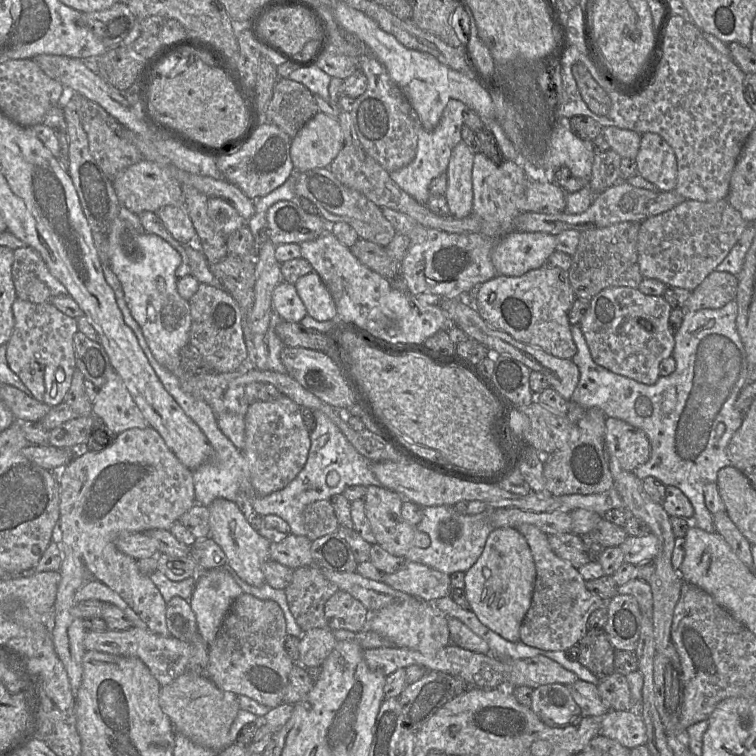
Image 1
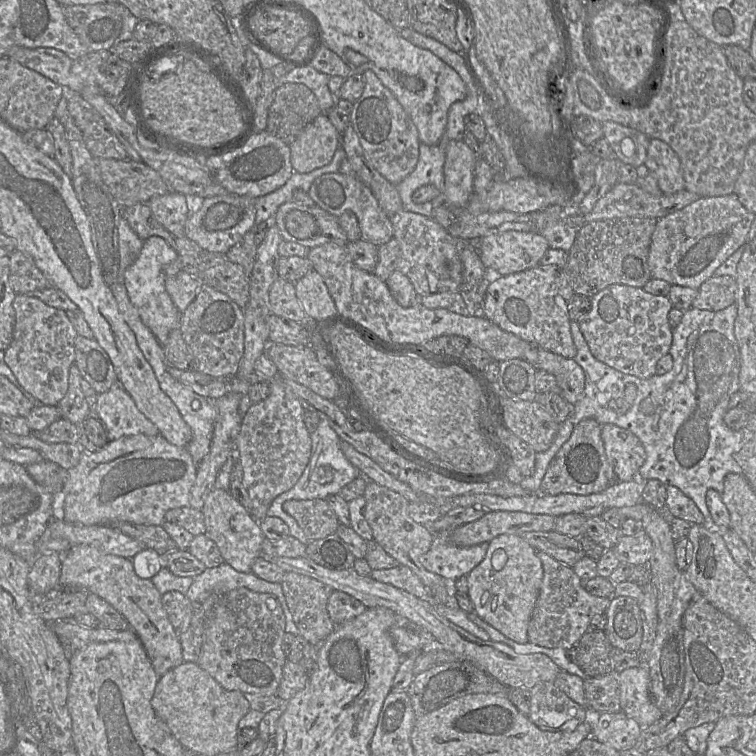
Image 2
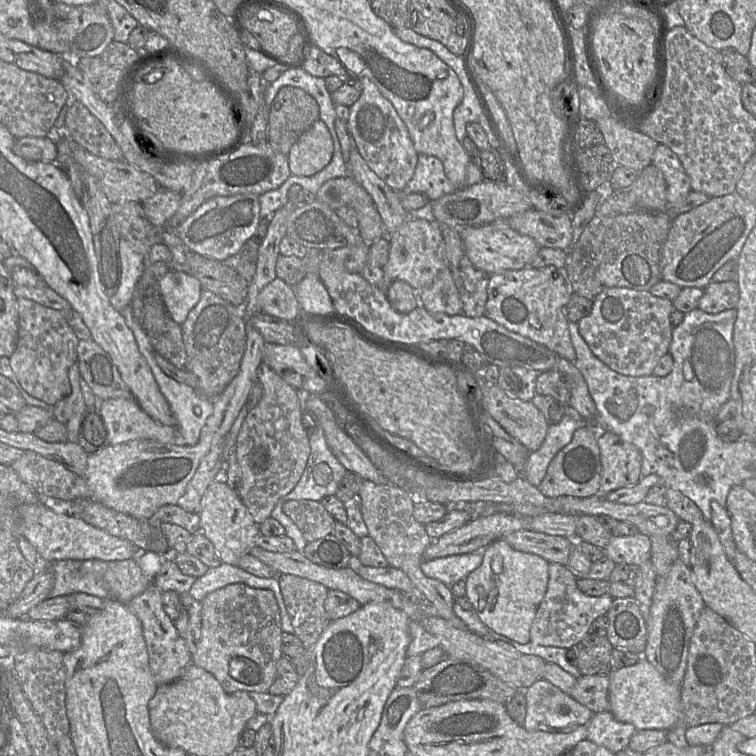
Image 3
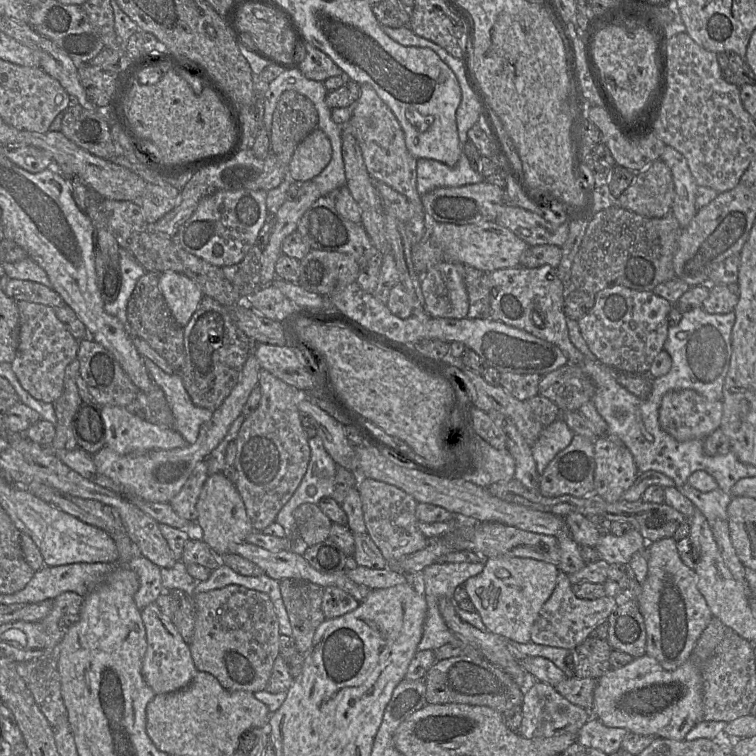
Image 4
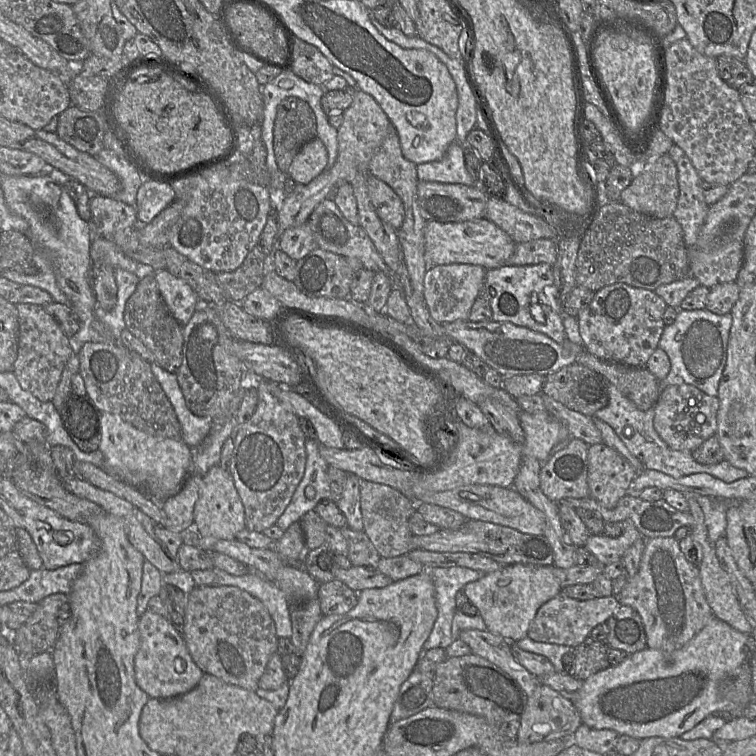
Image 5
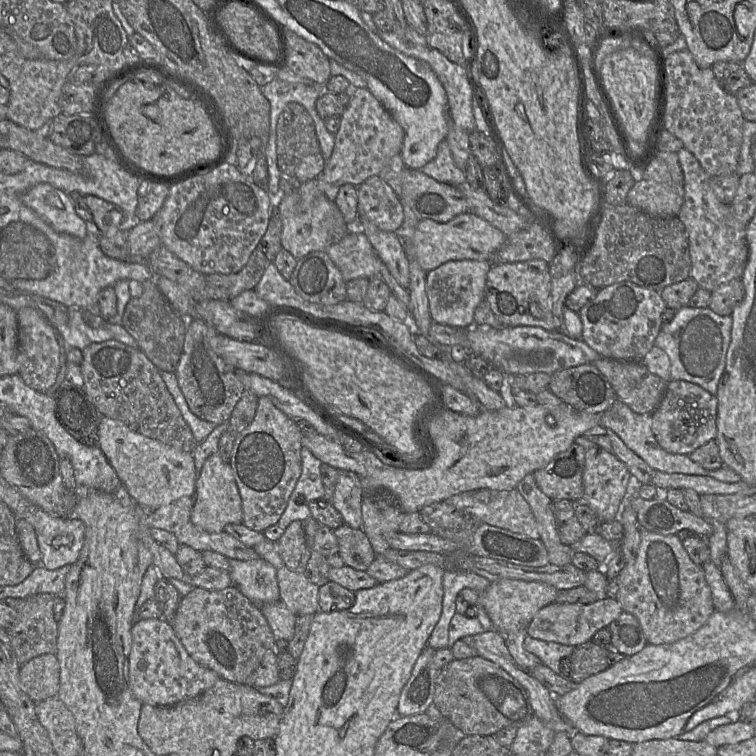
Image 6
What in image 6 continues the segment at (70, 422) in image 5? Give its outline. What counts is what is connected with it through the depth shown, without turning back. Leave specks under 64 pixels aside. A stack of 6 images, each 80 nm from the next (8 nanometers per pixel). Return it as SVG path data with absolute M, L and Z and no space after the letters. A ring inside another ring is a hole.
M64 380L53 396L56 416L65 430L79 443L94 447L98 446L98 427L102 415L87 398L84 387L78 388L68 380Z

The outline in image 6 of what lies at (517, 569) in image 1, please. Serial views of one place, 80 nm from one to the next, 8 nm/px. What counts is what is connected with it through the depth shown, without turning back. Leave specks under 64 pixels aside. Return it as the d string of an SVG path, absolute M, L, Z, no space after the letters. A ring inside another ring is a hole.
M501 579L491 582L482 593L464 588L458 595L469 605L482 606L491 619L492 630L505 635L517 632L520 629L527 629L529 623L541 608L555 602L557 593L556 588L542 582Z

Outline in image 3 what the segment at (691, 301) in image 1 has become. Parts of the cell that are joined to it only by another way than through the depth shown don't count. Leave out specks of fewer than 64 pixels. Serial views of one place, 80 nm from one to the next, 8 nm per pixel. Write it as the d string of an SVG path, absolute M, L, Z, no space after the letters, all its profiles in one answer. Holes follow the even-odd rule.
M737 281L710 282L698 302L698 308L705 313L717 314L729 309L736 309L739 301Z

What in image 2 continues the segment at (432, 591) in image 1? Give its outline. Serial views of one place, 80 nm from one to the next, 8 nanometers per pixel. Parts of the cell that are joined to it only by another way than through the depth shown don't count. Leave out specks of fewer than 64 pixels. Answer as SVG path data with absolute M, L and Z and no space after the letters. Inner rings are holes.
M398 565L390 569L375 569L371 571L370 577L405 590L421 600L432 602L429 589L407 566Z

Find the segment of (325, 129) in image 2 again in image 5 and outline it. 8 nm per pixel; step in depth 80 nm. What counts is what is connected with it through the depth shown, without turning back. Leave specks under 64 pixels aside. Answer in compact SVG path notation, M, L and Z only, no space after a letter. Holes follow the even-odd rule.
M319 137L306 142L295 155L288 176L296 184L308 184L318 177L328 163L327 149Z

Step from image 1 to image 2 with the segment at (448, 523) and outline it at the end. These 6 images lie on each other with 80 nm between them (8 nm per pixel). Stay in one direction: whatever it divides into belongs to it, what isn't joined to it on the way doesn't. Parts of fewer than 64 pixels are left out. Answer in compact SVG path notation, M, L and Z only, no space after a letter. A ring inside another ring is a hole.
M449 532L434 533L430 550L420 556L422 566L442 576L449 583L468 573L484 559L487 542L474 546L459 547L449 542Z

